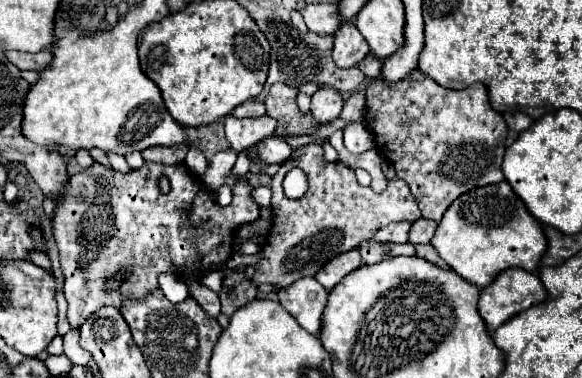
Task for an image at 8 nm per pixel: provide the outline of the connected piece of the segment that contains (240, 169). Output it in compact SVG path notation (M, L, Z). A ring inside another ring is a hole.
M241 152L239 154L239 158L237 158L237 162L235 162L235 166L233 166L233 170L231 170L231 174L235 176L235 178L239 178L239 176L245 176L247 172L249 172L249 164L251 164L251 160L253 158L245 158L247 154L245 152Z

